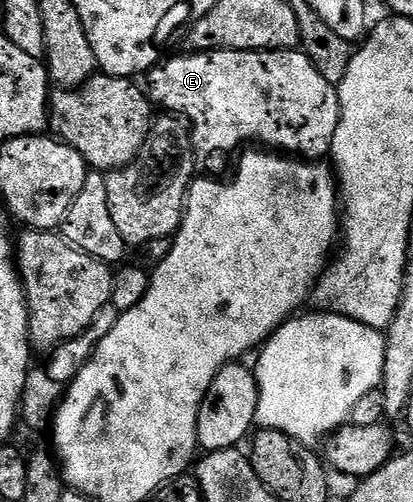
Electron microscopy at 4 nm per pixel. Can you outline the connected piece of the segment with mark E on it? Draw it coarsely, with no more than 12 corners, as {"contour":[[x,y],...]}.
{"contour":[[302,50],[182,54],[150,72],[204,176],[262,145],[330,156],[336,84]]}

